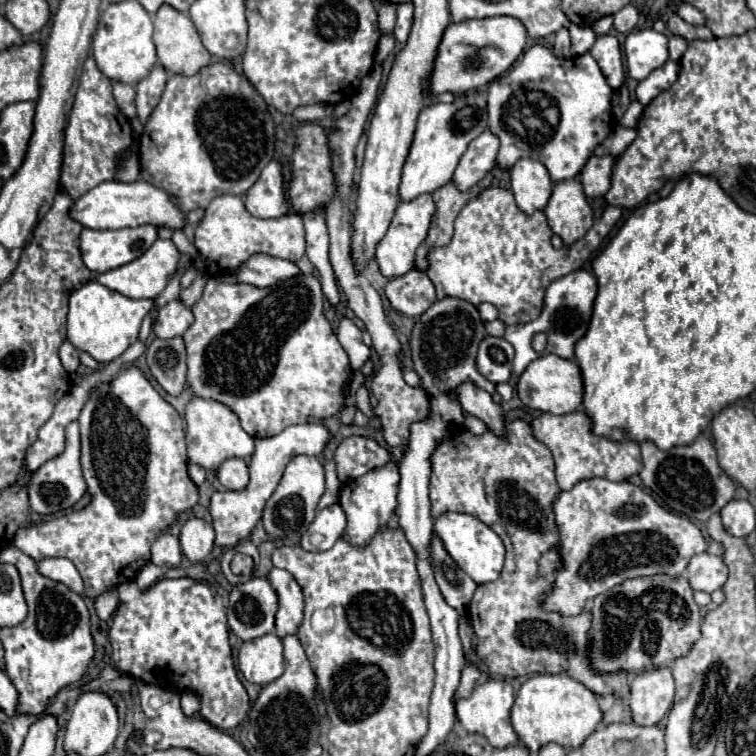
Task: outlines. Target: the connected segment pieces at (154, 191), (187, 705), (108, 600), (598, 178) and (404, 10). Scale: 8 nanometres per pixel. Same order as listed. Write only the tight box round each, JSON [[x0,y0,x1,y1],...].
[[69,180,185,230],[181,692,201,714],[95,586,119,620],[579,156,613,196],[393,2,413,44]]

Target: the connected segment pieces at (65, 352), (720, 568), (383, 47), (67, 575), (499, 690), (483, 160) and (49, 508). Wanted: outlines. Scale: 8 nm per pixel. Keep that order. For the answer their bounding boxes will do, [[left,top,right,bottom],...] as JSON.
[[59,342,79,374],[687,552,727,594],[375,34,395,64],[39,558,83,594],[455,680,519,748],[453,130,499,191],[29,422,87,514]]

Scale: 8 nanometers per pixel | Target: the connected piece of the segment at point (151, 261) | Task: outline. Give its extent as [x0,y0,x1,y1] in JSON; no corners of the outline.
[95,240,181,300]

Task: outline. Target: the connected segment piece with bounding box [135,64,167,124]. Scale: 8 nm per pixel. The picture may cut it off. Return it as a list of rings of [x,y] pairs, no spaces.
[[[157,64],[151,70],[151,74],[135,86],[135,90],[137,90],[137,98],[135,98],[137,118],[141,120],[141,124],[145,124],[149,120],[149,114],[153,112],[153,108],[161,100],[161,94],[165,90],[165,82],[167,82],[167,72],[163,66]]]

